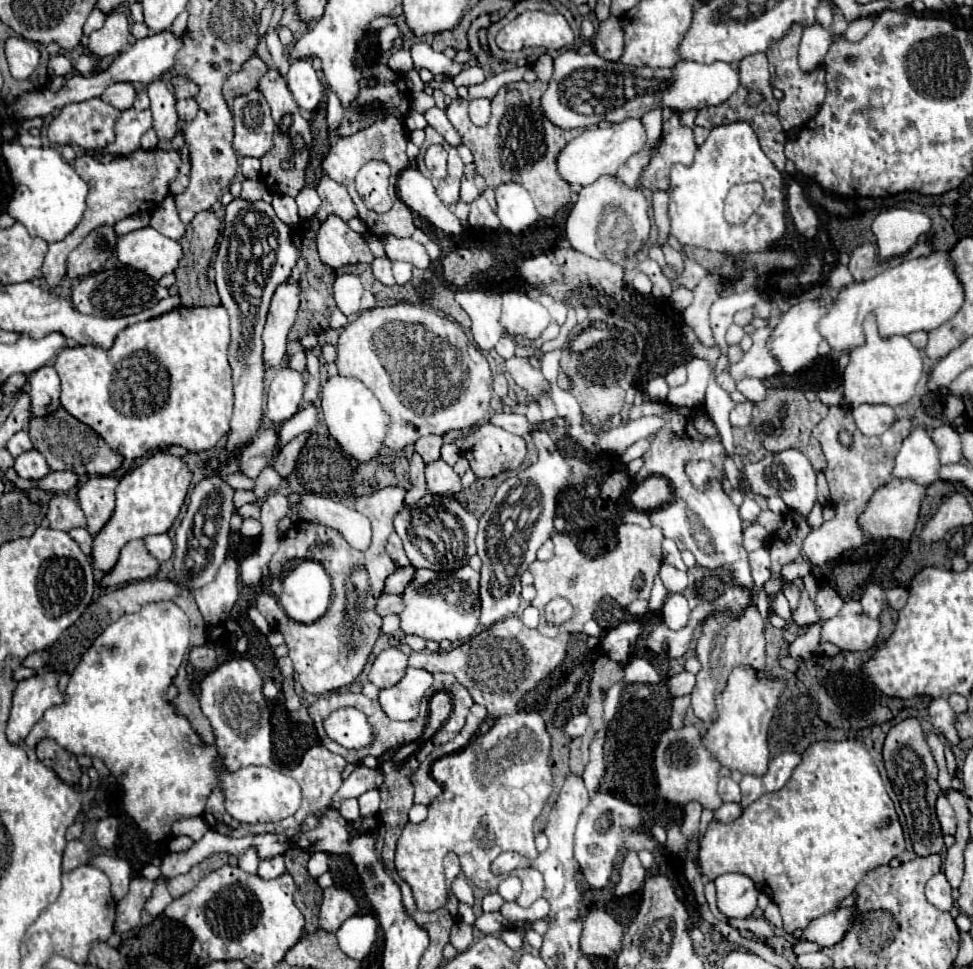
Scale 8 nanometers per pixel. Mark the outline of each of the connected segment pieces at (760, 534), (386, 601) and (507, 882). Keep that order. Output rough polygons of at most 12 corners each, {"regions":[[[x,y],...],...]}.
{"regions":[[[754,523],[744,529],[742,545],[750,553],[764,547],[770,533]],[[382,595],[376,603],[380,617],[402,609],[400,595]],[[510,875],[498,885],[496,891],[504,901],[516,901],[522,883]]]}

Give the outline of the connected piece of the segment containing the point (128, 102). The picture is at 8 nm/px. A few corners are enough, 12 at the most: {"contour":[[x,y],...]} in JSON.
{"contour":[[114,83],[100,95],[120,111],[132,107],[132,83]]}

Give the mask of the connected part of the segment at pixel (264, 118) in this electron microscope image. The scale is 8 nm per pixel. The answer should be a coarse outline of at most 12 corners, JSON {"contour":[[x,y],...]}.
{"contour":[[260,89],[232,105],[236,153],[262,157],[274,121]]}

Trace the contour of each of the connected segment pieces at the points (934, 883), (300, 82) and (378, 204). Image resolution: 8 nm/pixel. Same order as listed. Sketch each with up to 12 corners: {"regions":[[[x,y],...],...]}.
{"regions":[[[944,873],[926,885],[926,899],[940,911],[952,909],[950,883]],[[294,59],[286,83],[304,111],[314,111],[324,87],[308,59]],[[368,161],[358,173],[358,193],[366,207],[386,213],[390,167]]]}

